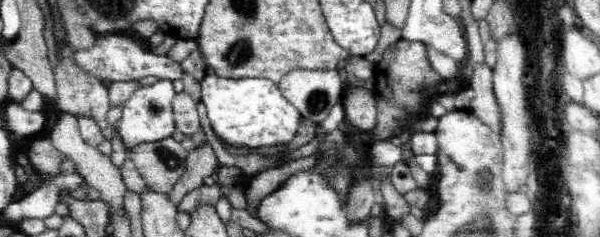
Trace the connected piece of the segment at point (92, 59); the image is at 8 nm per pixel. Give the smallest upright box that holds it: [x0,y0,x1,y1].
[73,36,183,82]

